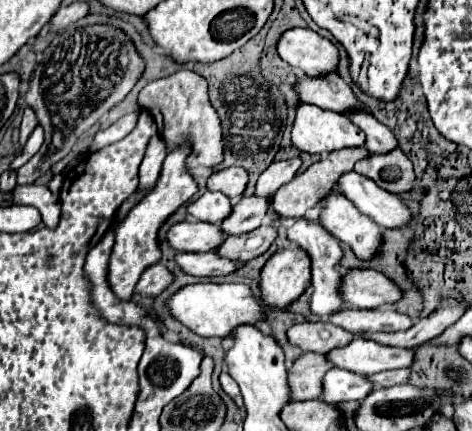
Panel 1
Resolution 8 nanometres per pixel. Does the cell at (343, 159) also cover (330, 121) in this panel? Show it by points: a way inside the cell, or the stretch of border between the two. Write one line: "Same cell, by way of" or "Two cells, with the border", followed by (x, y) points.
Two cells, with the border (324, 154), (330, 153), (331, 151), (344, 149), (347, 147), (355, 148), (363, 146)

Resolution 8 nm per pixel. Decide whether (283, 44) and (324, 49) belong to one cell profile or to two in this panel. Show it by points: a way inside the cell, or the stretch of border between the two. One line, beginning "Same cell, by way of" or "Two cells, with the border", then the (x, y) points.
Same cell, by way of (303, 47)

